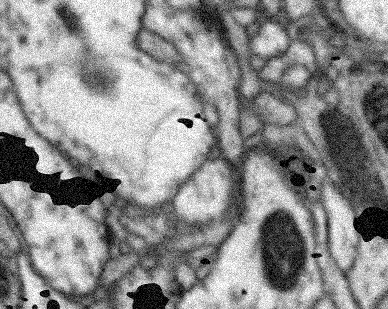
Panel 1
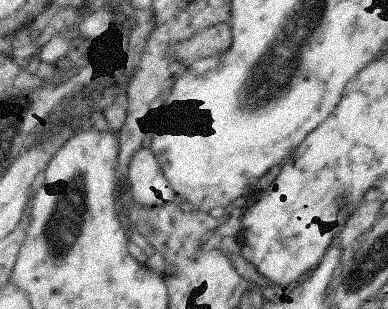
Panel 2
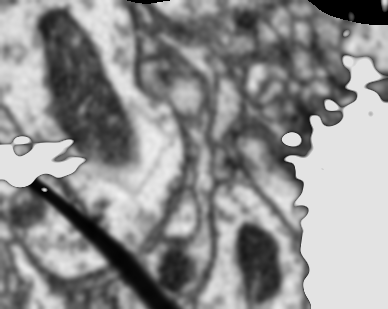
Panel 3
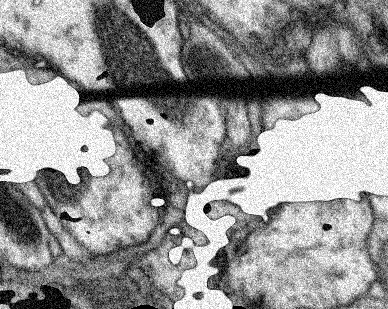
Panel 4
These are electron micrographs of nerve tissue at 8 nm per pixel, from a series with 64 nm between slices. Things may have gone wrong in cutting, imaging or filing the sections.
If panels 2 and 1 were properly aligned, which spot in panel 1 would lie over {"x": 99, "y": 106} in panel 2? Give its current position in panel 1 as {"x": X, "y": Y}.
{"x": 263, "y": 121}

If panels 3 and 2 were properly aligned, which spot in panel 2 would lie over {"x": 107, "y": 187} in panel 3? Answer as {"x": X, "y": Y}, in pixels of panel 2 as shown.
{"x": 241, "y": 155}

